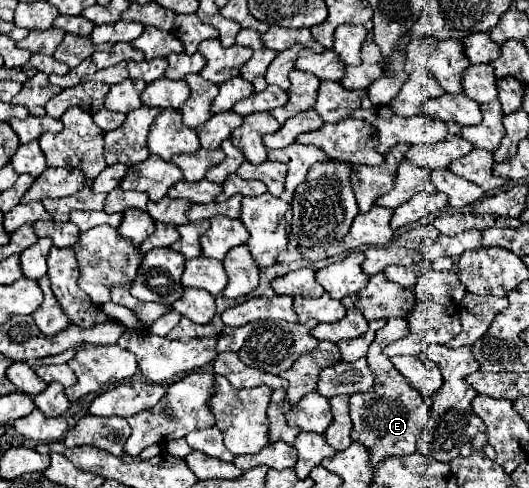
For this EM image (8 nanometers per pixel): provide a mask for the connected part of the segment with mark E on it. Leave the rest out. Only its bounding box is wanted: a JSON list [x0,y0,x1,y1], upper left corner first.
[349,319,429,467]

